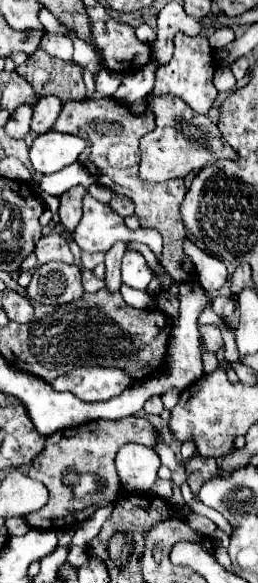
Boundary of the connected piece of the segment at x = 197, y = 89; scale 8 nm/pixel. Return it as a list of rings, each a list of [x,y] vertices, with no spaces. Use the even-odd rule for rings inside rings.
[[[205,35],[197,37],[175,37],[175,53],[173,59],[157,69],[157,79],[155,79],[155,93],[171,93],[181,97],[195,113],[207,113],[217,97],[217,89],[213,87],[213,49],[207,45]]]

